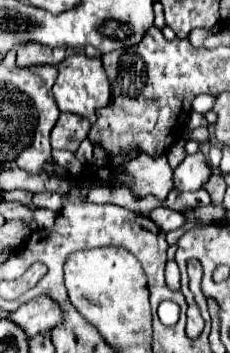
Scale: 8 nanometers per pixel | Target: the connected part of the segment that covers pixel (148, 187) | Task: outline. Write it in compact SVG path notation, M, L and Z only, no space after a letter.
M140 153L126 163L126 173L136 177L136 183L130 189L140 197L152 193L164 201L168 193L174 189L172 169L168 165L166 155L150 157L146 153Z

